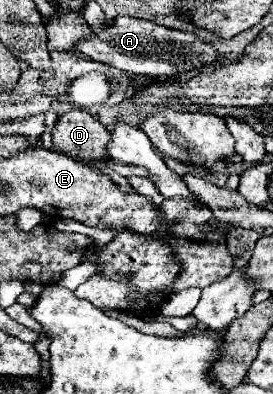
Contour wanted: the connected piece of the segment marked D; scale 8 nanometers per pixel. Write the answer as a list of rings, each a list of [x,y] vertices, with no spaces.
[[[73,107],[61,115],[51,129],[55,147],[73,159],[81,159],[95,167],[99,161],[109,157],[107,143],[111,139],[109,131],[101,125],[97,117],[89,111]]]

